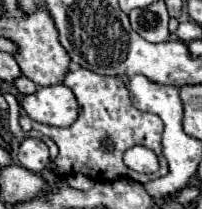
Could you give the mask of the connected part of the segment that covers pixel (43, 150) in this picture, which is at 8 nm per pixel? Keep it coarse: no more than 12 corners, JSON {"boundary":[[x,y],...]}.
{"boundary":[[27,138],[19,146],[19,164],[41,172],[49,164],[43,140]]}

